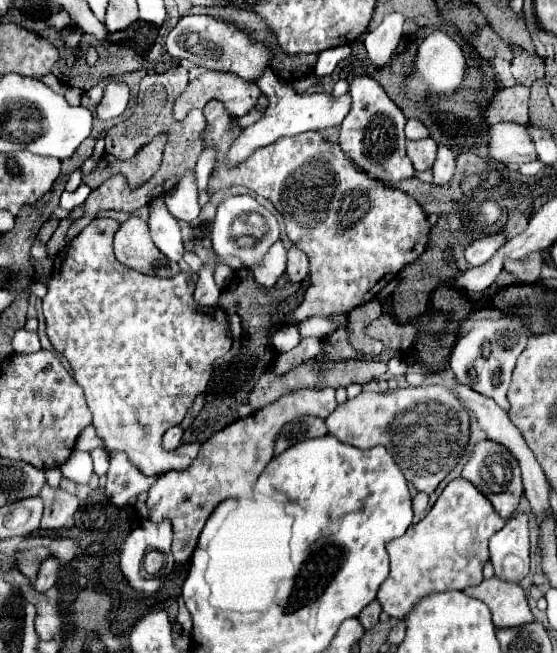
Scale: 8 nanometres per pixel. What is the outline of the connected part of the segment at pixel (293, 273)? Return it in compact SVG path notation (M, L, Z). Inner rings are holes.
M296 246L288 250L288 268L286 276L290 282L302 282L308 274L308 256L304 256Z

